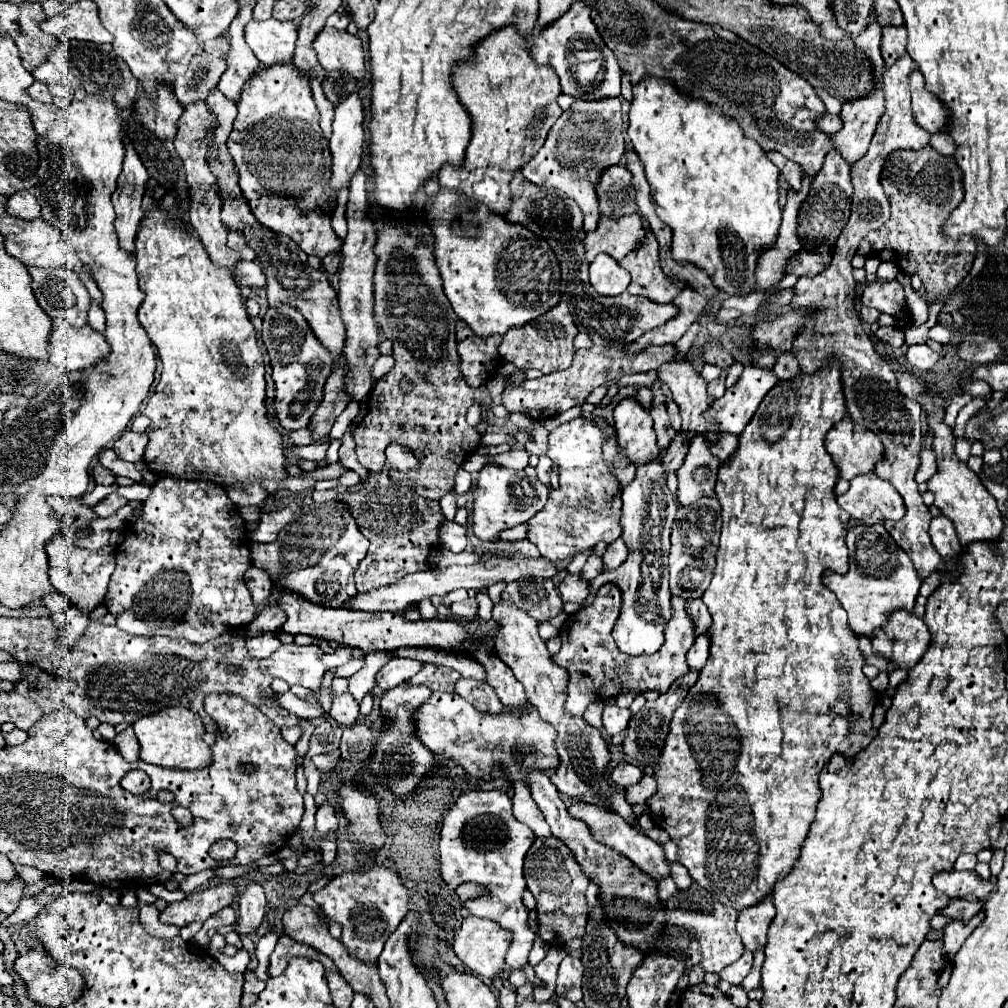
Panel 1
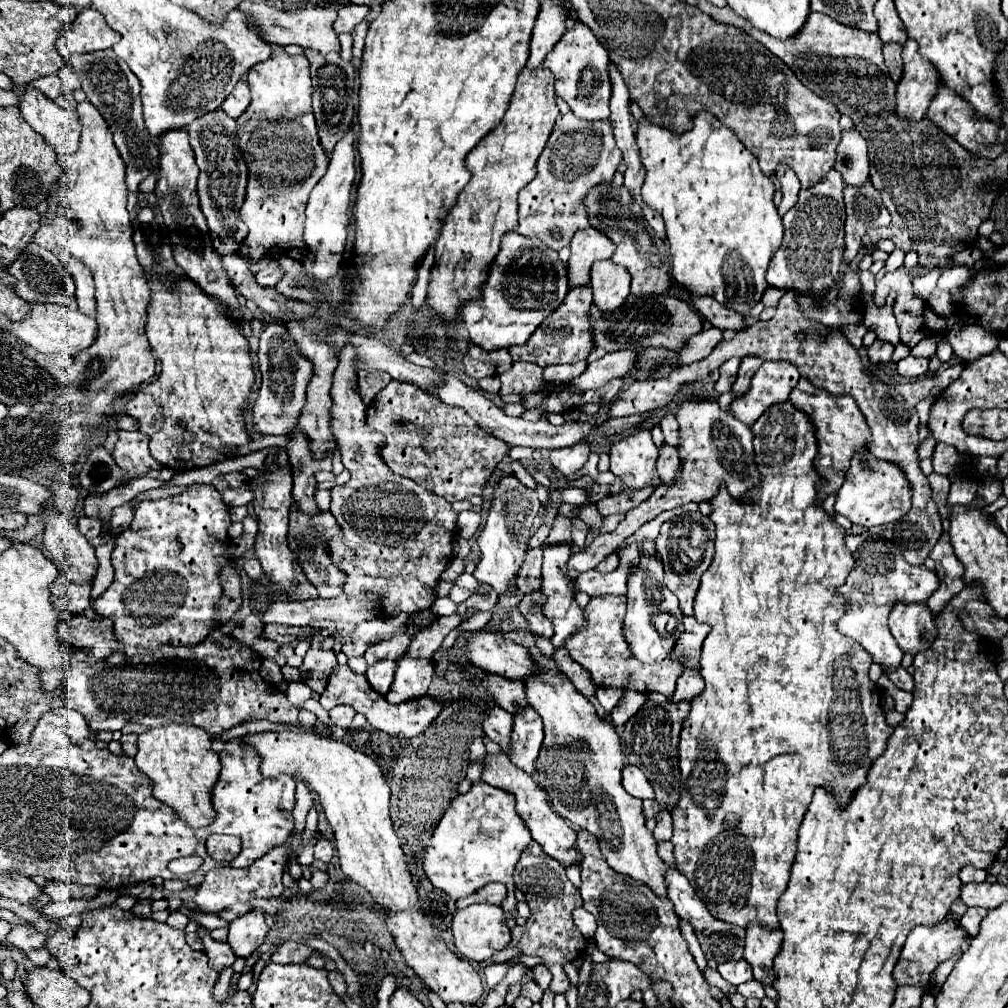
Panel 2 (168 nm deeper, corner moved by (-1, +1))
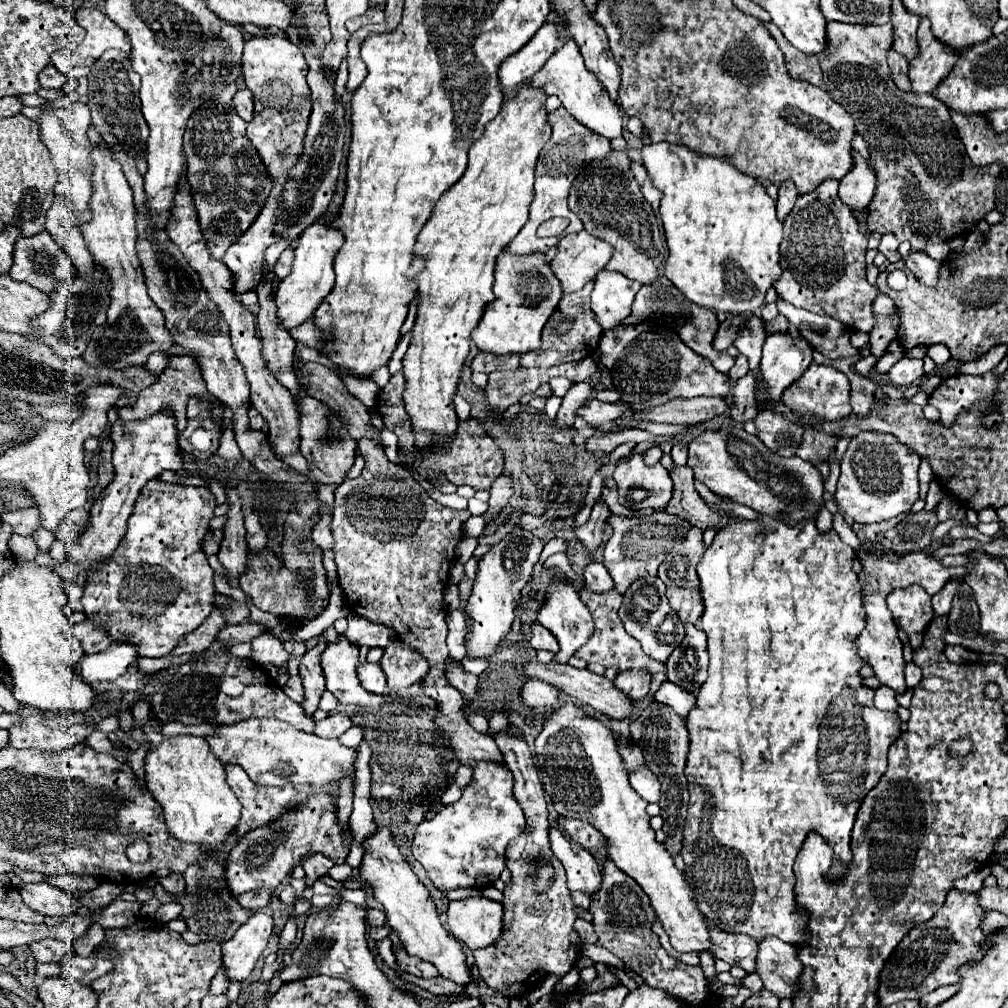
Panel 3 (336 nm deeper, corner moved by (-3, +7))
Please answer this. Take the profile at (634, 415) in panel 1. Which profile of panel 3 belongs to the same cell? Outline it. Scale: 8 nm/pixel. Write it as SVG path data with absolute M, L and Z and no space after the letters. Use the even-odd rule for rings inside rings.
M631 452L619 458L613 480L619 488L619 502L633 510L663 508L671 500L673 482L661 464L645 464L645 452Z

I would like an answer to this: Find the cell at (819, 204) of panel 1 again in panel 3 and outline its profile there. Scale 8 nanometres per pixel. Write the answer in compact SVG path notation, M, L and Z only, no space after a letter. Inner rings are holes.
M827 178L813 192L801 194L797 198L797 204L783 224L783 274L773 282L773 288L777 290L779 298L797 308L815 314L827 314L841 320L845 326L869 332L875 324L871 302L879 290L873 288L865 276L867 238L863 238L857 220L851 216L851 210L837 196L837 188L839 180ZM829 258L835 258L835 266L831 266Z

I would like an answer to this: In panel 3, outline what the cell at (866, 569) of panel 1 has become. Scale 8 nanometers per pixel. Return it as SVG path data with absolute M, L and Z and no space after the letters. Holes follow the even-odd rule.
M865 544L857 550L857 558L863 566L863 570L859 572L859 584L861 584L861 592L863 592L863 608L865 608L865 630L857 636L855 646L857 652L863 660L867 660L867 664L873 666L875 676L879 678L881 684L893 688L897 694L905 692L905 678L903 678L903 668L905 668L905 660L903 660L903 642L897 636L897 626L893 622L893 616L885 604L885 598L897 590L897 588L907 588L911 584L919 584L921 588L925 588L927 594L937 594L947 580L951 578L961 578L965 576L965 566L957 566L957 568L947 568L943 566L939 560L935 560L931 554L927 552L911 552L911 554L895 554L895 552L881 552L881 550L869 550Z

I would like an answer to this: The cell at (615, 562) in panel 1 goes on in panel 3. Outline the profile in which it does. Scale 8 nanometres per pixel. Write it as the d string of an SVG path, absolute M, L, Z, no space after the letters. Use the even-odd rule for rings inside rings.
M589 562L585 568L585 588L587 590L611 590L613 580L601 562Z

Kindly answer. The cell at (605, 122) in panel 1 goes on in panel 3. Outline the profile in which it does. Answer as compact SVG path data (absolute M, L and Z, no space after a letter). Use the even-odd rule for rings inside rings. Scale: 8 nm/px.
M557 108L555 112L549 112L549 124L553 126L553 134L549 138L549 142L543 146L539 160L537 160L537 170L535 170L535 198L531 202L529 208L529 220L527 224L519 230L519 234L509 242L507 250L513 254L529 254L529 252L547 252L551 248L551 244L555 244L555 240L547 240L547 238L539 238L537 236L537 228L541 222L553 218L553 216L567 216L569 228L567 232L577 232L583 230L583 224L579 220L577 214L573 214L567 206L567 196L569 196L569 188L573 184L573 180L577 178L577 172L581 172L581 168L585 168L587 164L591 164L597 158L605 158L613 152L611 148L611 140L595 134L593 130L585 128L583 124L579 124L569 112L565 112L565 108Z

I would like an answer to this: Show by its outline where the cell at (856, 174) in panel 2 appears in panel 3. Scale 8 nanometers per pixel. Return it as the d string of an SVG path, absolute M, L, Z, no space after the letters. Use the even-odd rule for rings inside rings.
M851 150L851 158L853 158L853 166L841 178L839 198L849 208L861 210L867 208L867 204L875 194L875 172L857 150Z

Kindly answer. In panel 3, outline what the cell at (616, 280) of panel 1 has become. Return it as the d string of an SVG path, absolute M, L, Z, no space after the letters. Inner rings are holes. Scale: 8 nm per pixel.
M601 270L595 276L595 288L591 292L591 308L603 330L615 328L631 314L631 304L641 284L629 280L621 272Z

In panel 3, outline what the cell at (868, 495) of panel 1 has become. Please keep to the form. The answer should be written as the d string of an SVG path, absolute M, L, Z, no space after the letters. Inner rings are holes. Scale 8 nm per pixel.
M885 432L857 434L841 462L841 478L837 482L835 500L839 508L855 522L873 524L909 512L919 498L919 454L901 444L895 436Z

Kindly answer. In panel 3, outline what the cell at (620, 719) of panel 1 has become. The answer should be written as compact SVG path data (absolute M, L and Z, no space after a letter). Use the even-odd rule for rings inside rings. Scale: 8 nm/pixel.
M621 672L615 678L615 686L633 702L643 700L649 694L649 672Z

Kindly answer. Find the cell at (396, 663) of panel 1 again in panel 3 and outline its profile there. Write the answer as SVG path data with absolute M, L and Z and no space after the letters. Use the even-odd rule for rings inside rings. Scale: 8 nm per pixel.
M377 662L361 664L357 668L357 676L361 676L361 684L365 684L365 688L369 692L377 692L377 694L385 692L385 686L387 686L385 672L383 672L383 668Z

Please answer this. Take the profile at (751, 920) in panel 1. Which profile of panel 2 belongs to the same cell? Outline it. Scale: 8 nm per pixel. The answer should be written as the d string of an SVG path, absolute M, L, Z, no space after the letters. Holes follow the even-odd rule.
M751 924L745 938L745 960L753 968L753 978L759 980L765 986L773 986L775 972L773 972L773 960L779 954L779 946L783 944L783 932L775 930L763 930L757 924Z

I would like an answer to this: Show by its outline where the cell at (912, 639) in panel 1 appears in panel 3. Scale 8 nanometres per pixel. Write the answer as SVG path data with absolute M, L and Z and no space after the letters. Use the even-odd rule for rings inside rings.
M909 586L905 590L895 590L887 602L893 612L893 620L899 630L909 634L921 634L933 620L931 596L921 590L921 586Z

